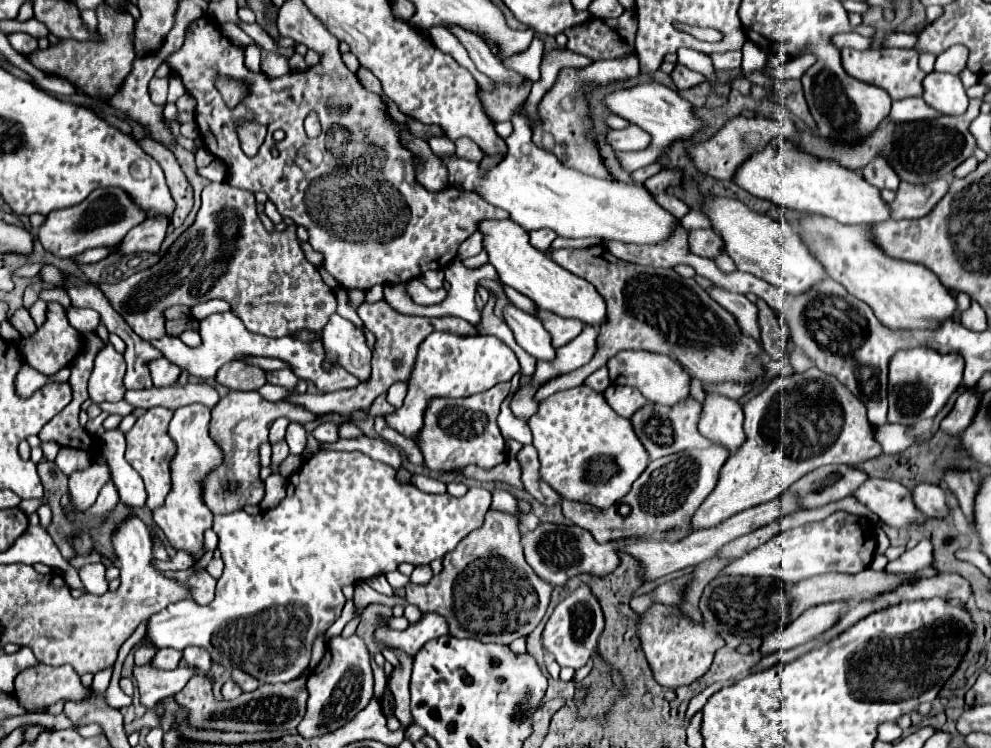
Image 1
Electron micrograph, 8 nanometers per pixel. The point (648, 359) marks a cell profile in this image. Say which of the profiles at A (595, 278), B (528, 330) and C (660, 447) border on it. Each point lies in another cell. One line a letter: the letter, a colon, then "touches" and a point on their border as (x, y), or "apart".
A: touches (656, 353)
B: apart
C: touches (672, 405)

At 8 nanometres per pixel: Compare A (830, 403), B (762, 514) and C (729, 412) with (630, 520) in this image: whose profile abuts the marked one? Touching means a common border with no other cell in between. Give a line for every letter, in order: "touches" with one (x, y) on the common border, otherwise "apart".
A: touches (708, 494)
B: touches (666, 540)
C: touches (722, 446)

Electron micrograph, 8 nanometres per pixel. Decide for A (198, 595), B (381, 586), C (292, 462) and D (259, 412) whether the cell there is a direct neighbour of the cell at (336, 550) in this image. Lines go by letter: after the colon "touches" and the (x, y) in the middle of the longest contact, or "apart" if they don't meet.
A: touches (207, 603)
B: touches (374, 576)
C: touches (294, 471)
D: touches (228, 513)

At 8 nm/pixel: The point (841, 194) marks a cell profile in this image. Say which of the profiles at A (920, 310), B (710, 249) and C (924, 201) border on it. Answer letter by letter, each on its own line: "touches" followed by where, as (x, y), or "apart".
A: touches (835, 220)
B: apart
C: touches (891, 211)

